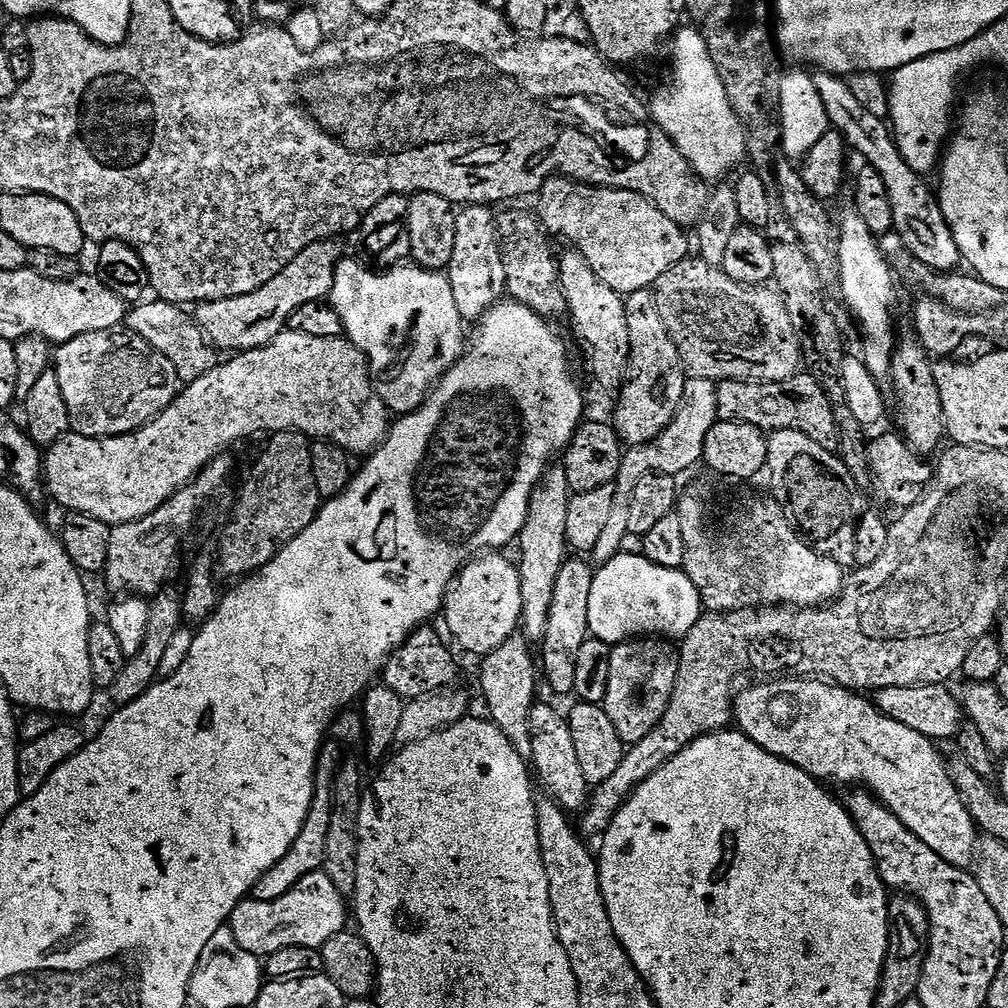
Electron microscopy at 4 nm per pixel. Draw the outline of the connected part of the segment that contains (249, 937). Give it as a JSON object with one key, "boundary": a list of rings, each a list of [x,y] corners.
{"boundary":[[[324,871],[306,874],[294,890],[282,894],[274,902],[262,902],[245,898],[232,911],[230,927],[238,946],[242,950],[250,950],[250,954],[266,958],[278,950],[286,950],[286,946],[306,946],[307,948],[323,948],[330,938],[345,931],[347,920],[350,920],[350,908],[346,898],[341,895],[334,882]]]}

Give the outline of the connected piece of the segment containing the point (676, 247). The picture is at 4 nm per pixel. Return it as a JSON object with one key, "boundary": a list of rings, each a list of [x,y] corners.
{"boundary":[[[552,176],[538,193],[540,212],[538,219],[545,232],[553,237],[561,236],[569,240],[571,247],[590,262],[590,270],[610,286],[610,290],[627,297],[643,288],[651,289],[666,270],[670,270],[678,262],[689,259],[688,236],[681,225],[676,224],[658,206],[654,206],[637,192],[618,190],[617,188],[598,188],[590,184],[577,184],[562,177]]]}

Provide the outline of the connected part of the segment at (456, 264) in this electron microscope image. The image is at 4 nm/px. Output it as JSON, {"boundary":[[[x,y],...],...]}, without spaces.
{"boundary":[[[469,204],[459,209],[454,230],[454,258],[450,258],[446,275],[454,290],[454,302],[466,322],[479,321],[505,299],[508,290],[506,269],[502,266],[496,216],[491,207]]]}

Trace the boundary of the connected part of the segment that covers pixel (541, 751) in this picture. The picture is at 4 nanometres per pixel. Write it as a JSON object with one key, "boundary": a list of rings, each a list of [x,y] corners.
{"boundary":[[[537,702],[530,710],[530,757],[535,779],[545,788],[547,795],[569,814],[583,813],[588,807],[590,786],[578,763],[578,749],[574,747],[574,734],[570,734],[567,715],[544,702]]]}

